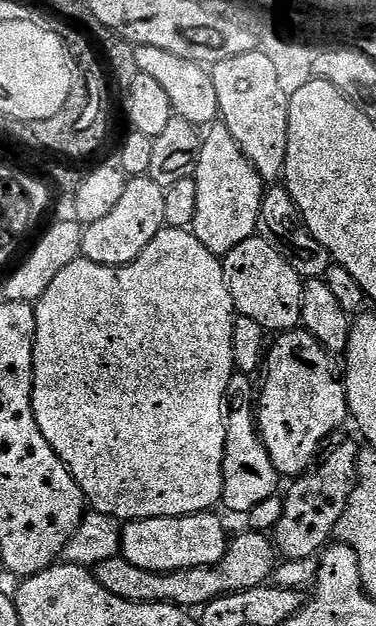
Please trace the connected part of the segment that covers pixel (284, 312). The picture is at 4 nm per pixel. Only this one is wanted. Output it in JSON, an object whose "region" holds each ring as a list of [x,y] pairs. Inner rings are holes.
{"region":[[[251,236],[230,253],[224,254],[225,282],[231,291],[233,308],[240,316],[255,319],[259,327],[274,334],[288,333],[301,325],[303,278],[291,271],[291,263],[259,236]]]}

